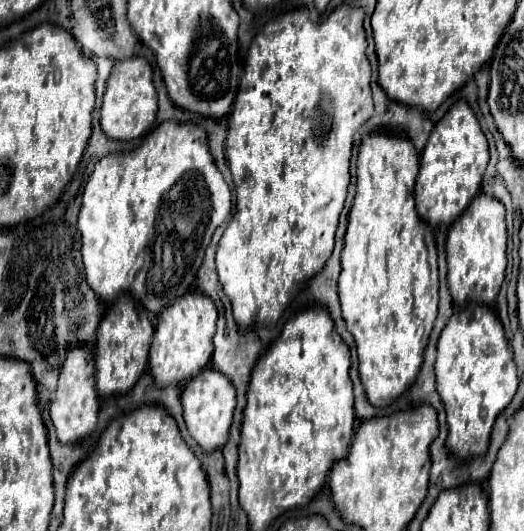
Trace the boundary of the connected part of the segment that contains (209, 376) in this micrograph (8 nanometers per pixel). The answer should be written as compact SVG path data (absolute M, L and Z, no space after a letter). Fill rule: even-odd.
M204 368L198 376L186 382L180 402L184 408L184 422L186 422L188 434L200 444L200 448L204 452L222 448L228 440L228 430L232 426L232 416L236 406L236 392L230 380L224 374L218 374L218 370Z

